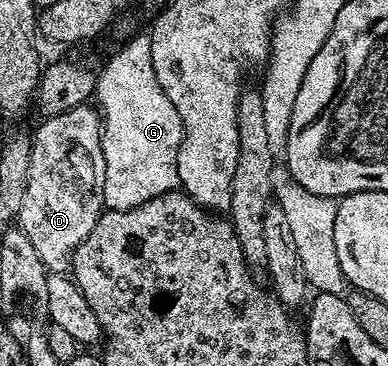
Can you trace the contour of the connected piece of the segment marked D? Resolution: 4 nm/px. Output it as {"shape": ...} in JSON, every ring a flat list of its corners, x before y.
{"shape":[[83,104,65,114,51,115,32,134,28,188,16,222,32,240,47,271,55,274,65,275,70,270,75,248,96,228,104,210,103,119,93,108]]}

